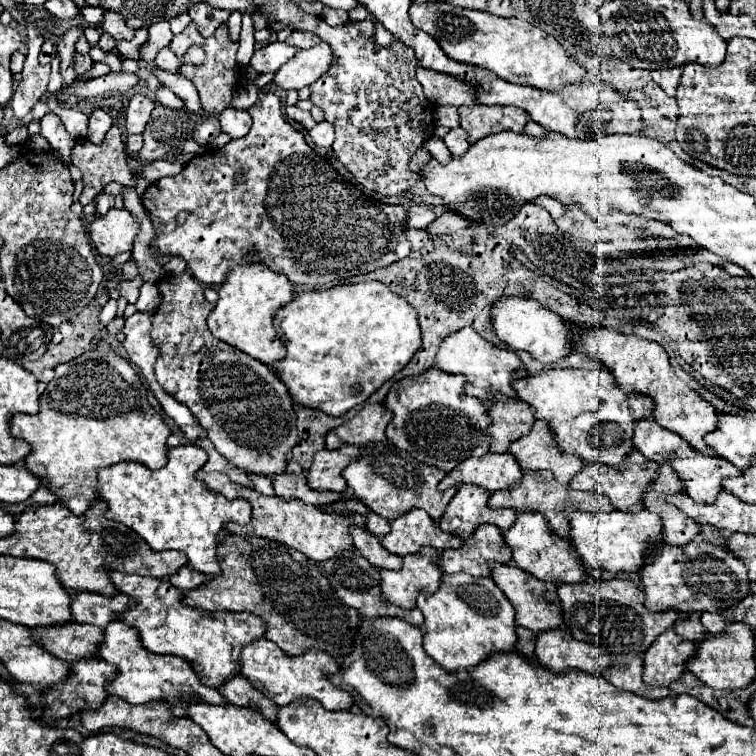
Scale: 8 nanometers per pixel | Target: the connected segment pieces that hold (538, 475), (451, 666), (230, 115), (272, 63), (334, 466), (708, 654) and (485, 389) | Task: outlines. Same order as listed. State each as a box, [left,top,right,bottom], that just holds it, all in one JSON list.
[[487,471,613,539],[417,573,515,671],[219,107,251,139],[251,43,299,73],[305,445,359,493],[687,623,755,689],[433,327,527,401]]

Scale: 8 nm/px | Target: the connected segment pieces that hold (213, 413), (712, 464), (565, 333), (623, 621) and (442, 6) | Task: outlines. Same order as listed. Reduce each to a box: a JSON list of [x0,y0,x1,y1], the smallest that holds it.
[[153,271,297,475],[633,419,741,503],[491,297,571,363],[557,579,677,655],[409,3,587,93]]

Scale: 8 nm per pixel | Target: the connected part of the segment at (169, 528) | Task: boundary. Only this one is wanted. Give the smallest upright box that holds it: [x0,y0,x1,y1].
[97,443,251,577]

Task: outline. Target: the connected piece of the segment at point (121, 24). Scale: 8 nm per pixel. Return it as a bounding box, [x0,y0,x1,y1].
[101,11,135,41]

